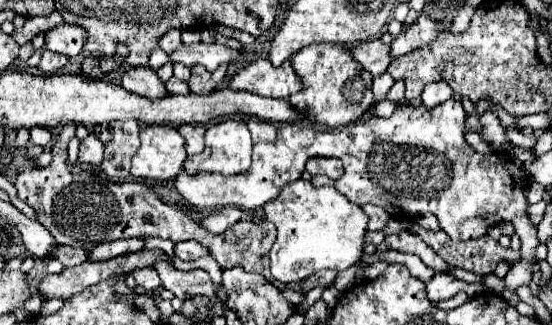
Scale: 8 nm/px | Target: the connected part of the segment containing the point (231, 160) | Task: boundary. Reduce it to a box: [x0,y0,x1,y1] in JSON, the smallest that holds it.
[183,119,251,175]

